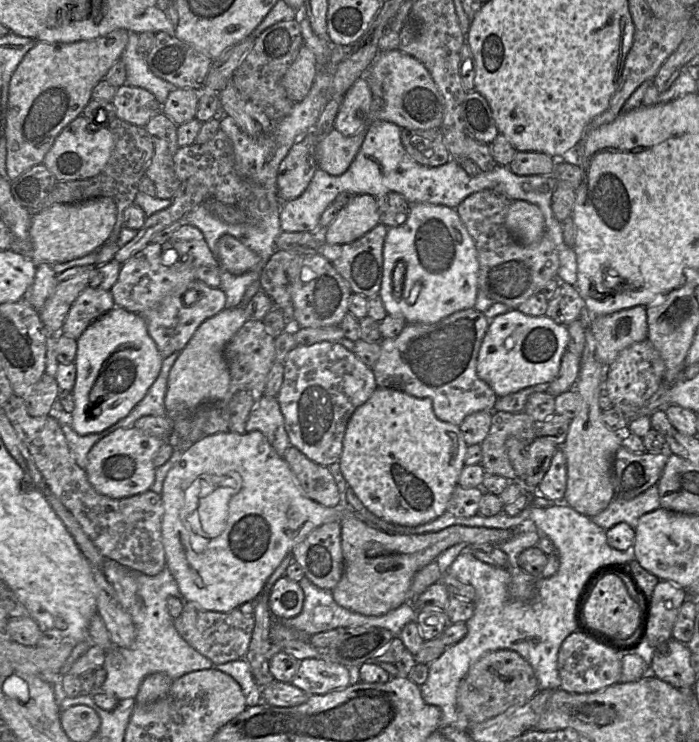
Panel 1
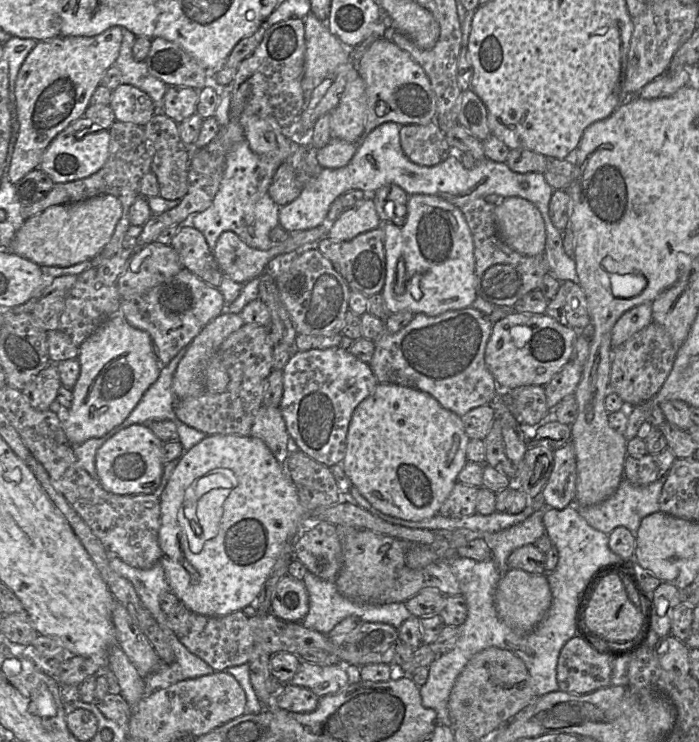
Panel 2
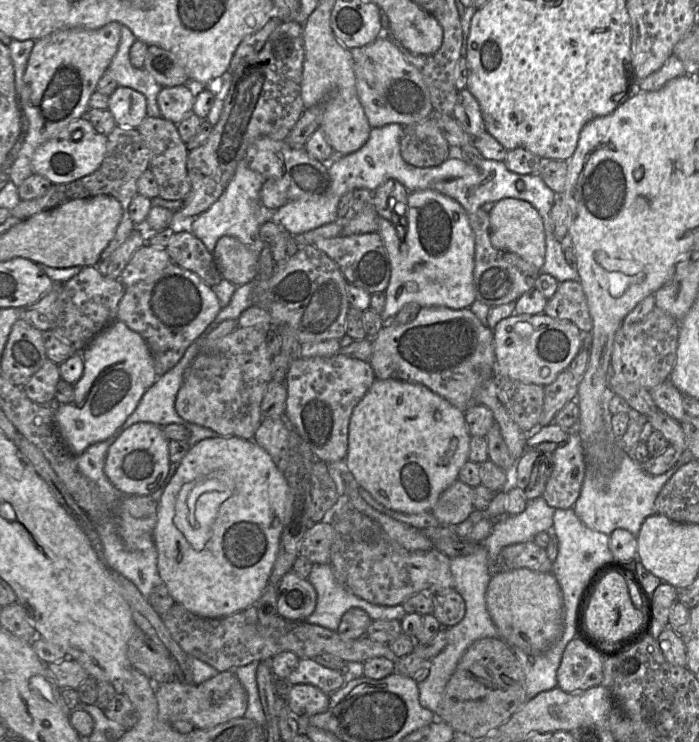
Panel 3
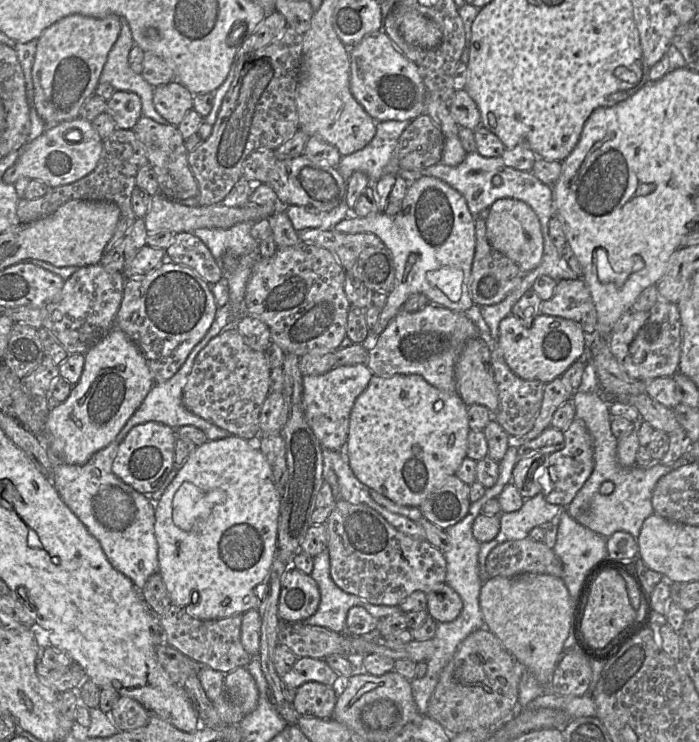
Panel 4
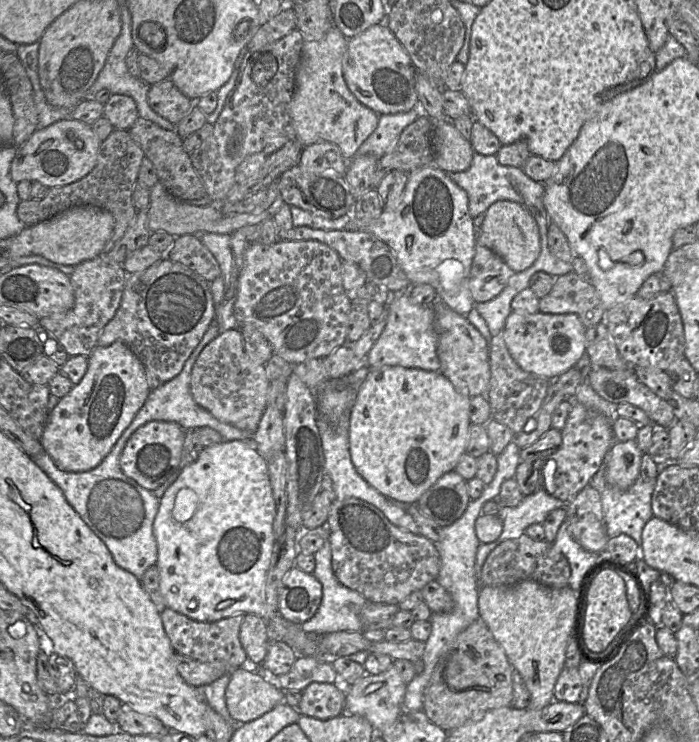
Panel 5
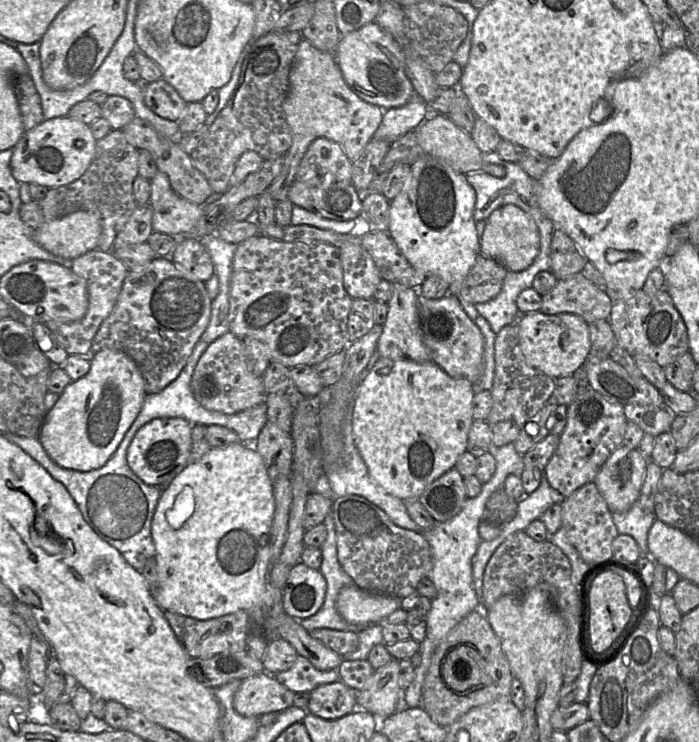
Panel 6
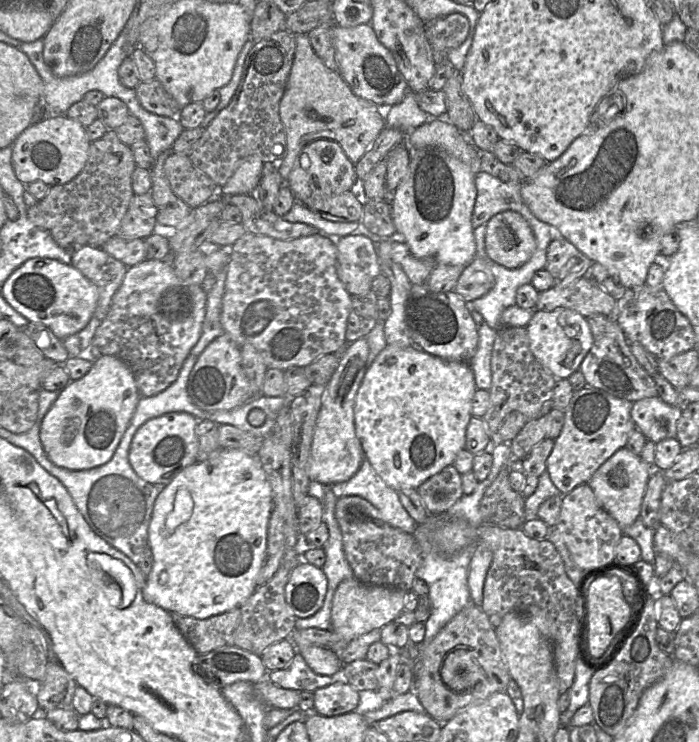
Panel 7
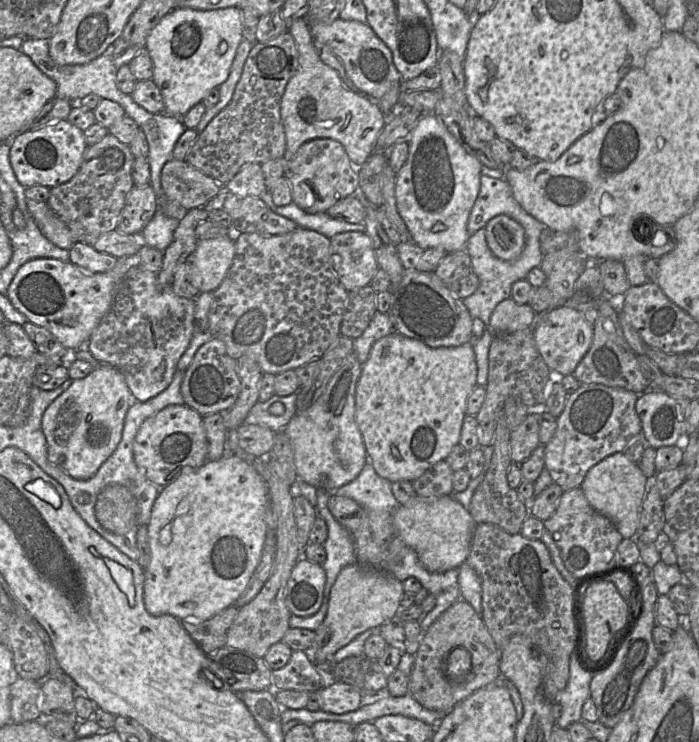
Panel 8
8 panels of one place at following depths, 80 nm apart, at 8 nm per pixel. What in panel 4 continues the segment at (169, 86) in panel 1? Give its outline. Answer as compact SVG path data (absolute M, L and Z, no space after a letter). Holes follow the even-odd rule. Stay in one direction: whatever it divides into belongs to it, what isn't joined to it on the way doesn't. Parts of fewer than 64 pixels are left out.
M119 17L121 31L110 50L107 61L99 78L99 83L108 83L116 91L136 93L142 103L142 116L153 119L160 124L170 124L155 109L153 104L154 88L141 74L135 73L129 65L129 53L134 46L131 29L127 20Z

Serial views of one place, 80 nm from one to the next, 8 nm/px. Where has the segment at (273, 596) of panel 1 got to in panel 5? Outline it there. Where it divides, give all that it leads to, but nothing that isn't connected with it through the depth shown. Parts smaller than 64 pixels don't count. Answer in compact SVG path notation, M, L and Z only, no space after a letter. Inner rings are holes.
M294 566L284 578L278 612L287 621L302 624L315 615L321 600L321 583Z

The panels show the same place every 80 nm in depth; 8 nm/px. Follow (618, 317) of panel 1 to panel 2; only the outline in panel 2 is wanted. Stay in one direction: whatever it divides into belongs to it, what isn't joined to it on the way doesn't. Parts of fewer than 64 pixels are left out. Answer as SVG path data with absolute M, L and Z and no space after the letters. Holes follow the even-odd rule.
M644 302L623 313L611 332L612 349L624 343L652 321L652 302Z

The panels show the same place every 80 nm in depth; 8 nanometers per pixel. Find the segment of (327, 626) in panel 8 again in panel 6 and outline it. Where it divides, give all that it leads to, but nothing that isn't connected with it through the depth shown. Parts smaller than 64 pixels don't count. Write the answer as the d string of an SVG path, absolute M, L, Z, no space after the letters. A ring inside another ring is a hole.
M349 585L339 591L336 609L348 623L378 624L401 607L401 599L386 594L368 592L356 585Z

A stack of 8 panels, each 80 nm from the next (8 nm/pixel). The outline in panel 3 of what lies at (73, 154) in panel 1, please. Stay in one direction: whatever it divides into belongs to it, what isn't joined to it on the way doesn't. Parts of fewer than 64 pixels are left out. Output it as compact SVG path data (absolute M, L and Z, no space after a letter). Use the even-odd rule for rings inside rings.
M87 116L75 119L45 141L32 157L33 172L44 176L52 184L67 184L92 174L101 166L106 154L107 136L95 130ZM82 130L81 139L73 140L72 133Z

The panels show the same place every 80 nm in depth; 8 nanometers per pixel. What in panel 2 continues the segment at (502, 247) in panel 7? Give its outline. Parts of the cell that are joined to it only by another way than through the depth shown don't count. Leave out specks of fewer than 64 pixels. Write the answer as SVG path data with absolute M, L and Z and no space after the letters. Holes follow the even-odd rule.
M507 197L496 204L494 213L498 235L507 246L525 256L544 252L545 224L533 203L521 197Z

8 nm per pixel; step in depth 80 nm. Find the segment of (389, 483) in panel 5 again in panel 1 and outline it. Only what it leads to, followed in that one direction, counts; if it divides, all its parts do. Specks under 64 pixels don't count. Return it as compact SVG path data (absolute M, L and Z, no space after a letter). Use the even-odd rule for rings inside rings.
M377 387L348 421L339 464L349 488L371 513L390 523L415 527L446 512L465 466L467 446L459 426L442 421L435 415L431 399Z

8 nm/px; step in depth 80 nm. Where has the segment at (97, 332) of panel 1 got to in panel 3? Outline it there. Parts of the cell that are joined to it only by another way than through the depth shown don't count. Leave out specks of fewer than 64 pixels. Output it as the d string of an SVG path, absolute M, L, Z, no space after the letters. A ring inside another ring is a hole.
M119 320L114 321L109 326L107 326L104 330L97 334L82 351L77 351L77 353L81 353L83 357L84 370L81 378L78 380L77 383L73 385L74 399L70 403L61 404L55 412L55 421L58 429L58 434L64 442L65 447L69 450L70 453L74 455L80 455L90 445L96 442L104 441L112 436L116 432L116 430L121 427L127 420L127 418L134 412L144 393L155 383L158 377L155 371L153 356L143 337L139 333L131 330L124 322Z

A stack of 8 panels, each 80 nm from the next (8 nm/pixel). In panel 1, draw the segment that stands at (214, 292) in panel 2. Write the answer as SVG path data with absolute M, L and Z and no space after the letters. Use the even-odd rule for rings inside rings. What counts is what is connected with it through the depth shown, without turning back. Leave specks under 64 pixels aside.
M195 279L180 288L172 289L157 306L138 314L145 320L148 333L164 359L184 349L205 320L225 309L226 300L226 294L220 287L210 287Z

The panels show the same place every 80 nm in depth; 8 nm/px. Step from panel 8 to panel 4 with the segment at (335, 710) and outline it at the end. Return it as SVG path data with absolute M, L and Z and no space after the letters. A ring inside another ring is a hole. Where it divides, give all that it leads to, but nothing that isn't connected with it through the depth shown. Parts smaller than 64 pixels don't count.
M306 682L296 689L292 706L299 716L330 718L338 697L338 688L319 682Z

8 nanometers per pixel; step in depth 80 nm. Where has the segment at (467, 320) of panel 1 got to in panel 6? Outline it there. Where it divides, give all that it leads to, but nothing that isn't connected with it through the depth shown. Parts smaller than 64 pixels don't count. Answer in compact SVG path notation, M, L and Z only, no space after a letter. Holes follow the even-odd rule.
M399 283L391 284L391 297L387 302L387 317L382 324L382 333L376 345L380 357L392 360L408 359L415 362L430 361L430 354L422 340L420 320L417 310L417 289L407 288Z

